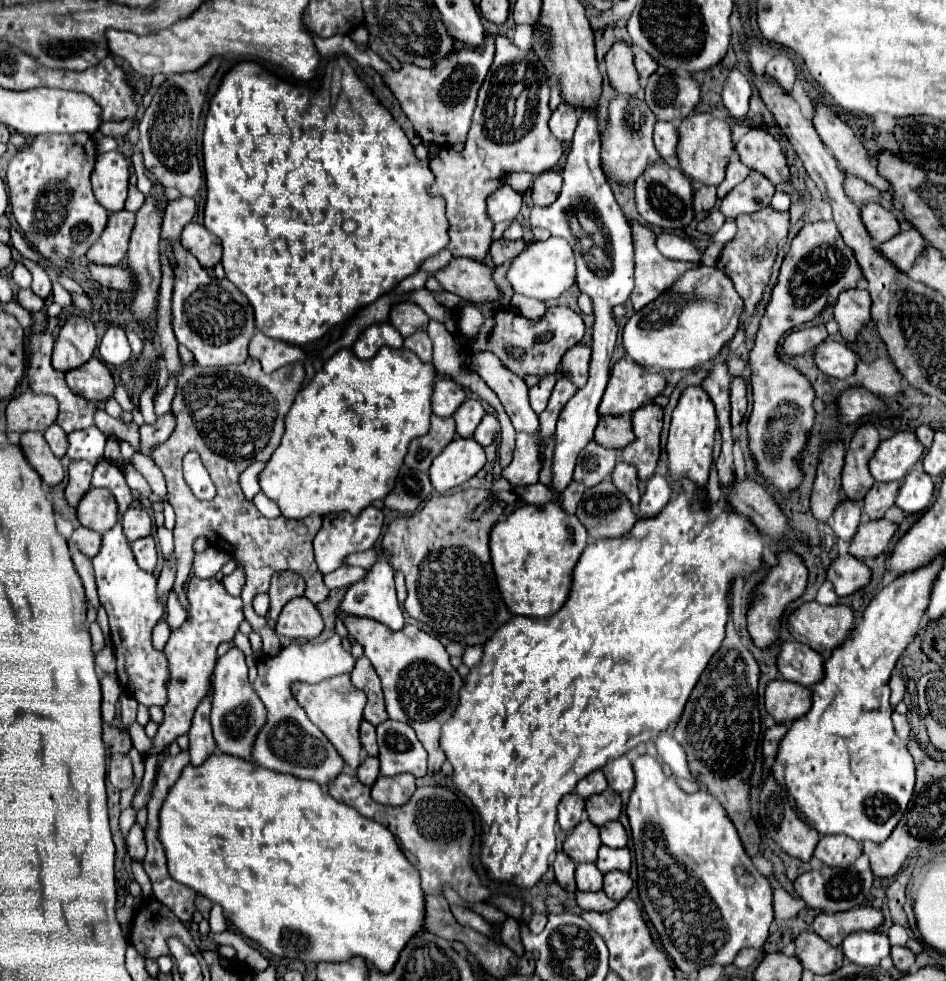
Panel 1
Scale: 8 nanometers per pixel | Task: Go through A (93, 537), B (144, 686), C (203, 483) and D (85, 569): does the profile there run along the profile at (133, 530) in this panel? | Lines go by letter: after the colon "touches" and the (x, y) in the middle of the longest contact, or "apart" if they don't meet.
A: apart
B: touches (124, 532)
C: apart
D: apart

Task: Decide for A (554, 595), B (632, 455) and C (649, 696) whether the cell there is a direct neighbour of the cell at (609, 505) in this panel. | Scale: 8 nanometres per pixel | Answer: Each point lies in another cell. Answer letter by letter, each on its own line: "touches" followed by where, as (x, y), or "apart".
A: touches (582, 525)
B: apart
C: touches (615, 537)

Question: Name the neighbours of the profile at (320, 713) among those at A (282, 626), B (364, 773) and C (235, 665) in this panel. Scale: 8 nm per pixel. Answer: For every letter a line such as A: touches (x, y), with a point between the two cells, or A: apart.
A: apart
B: touches (359, 764)
C: apart

